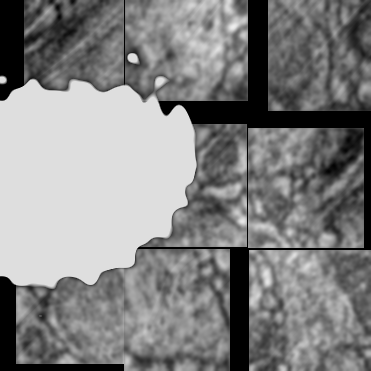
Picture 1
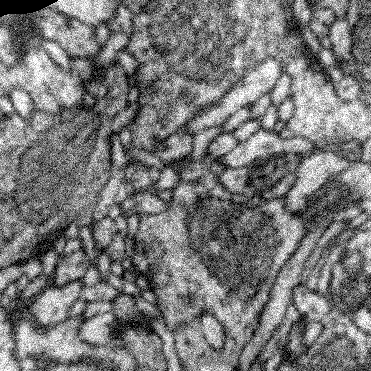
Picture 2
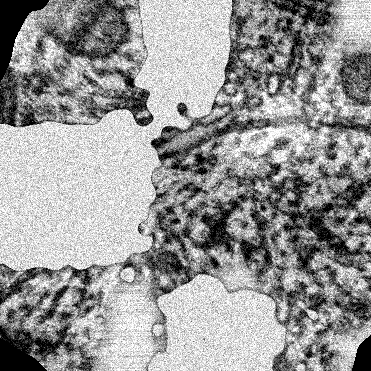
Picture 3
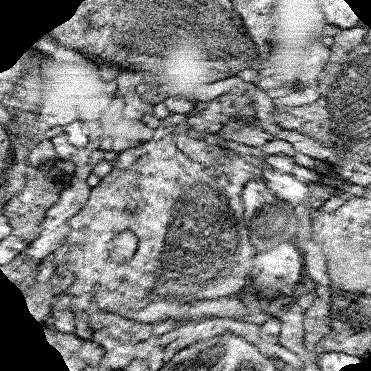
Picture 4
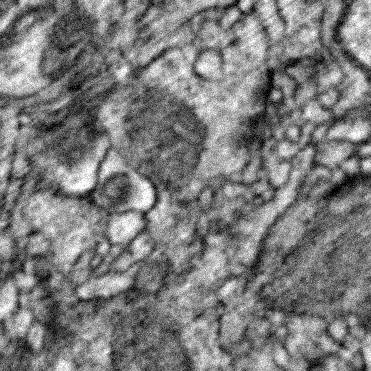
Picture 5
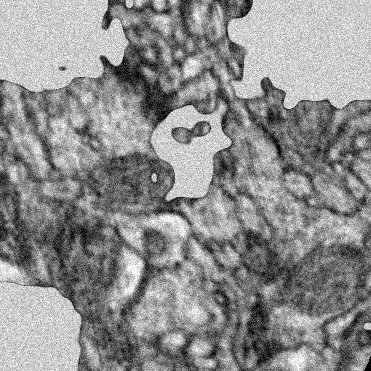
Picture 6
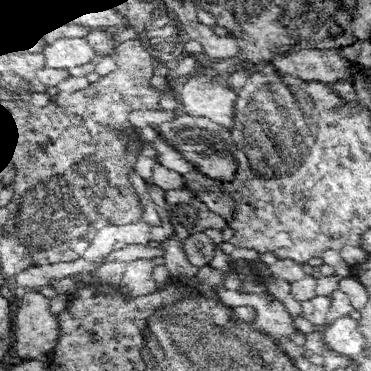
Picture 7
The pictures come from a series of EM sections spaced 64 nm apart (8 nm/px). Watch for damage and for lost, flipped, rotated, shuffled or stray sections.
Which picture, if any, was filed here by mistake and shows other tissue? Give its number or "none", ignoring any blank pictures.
3

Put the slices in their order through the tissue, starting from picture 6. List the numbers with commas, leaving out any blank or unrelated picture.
6, 5, 2, 4, 7, 1

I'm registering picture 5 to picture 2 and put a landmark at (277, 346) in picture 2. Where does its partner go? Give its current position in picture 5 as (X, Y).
(146, 25)

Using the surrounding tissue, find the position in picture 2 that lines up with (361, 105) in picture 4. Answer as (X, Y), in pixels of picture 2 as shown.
(199, 43)

